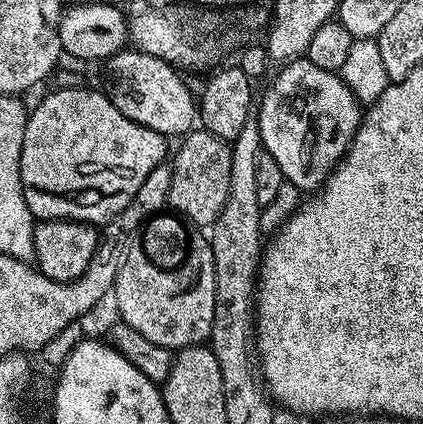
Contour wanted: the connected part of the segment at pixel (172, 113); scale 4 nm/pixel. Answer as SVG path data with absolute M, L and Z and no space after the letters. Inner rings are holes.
M125 48L110 56L106 67L110 76L108 95L126 118L167 138L180 138L193 131L198 120L198 102L174 65L138 49Z

